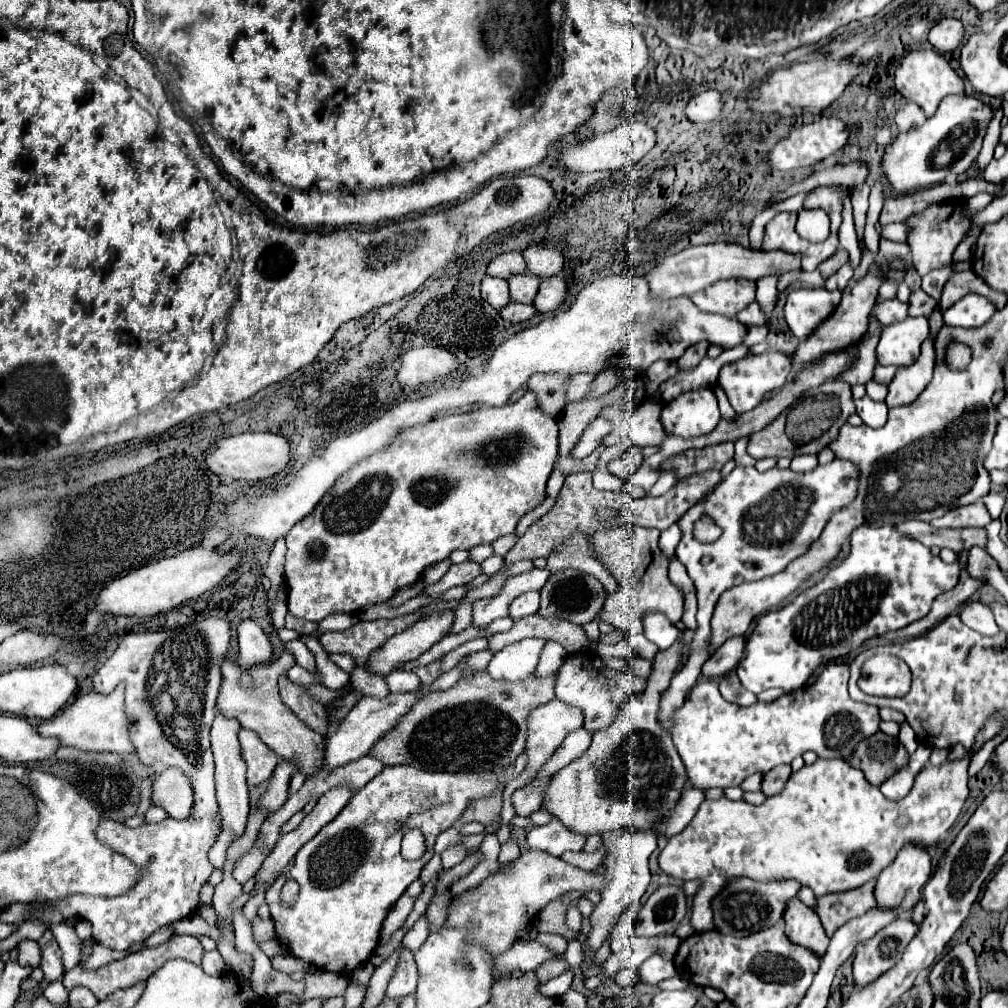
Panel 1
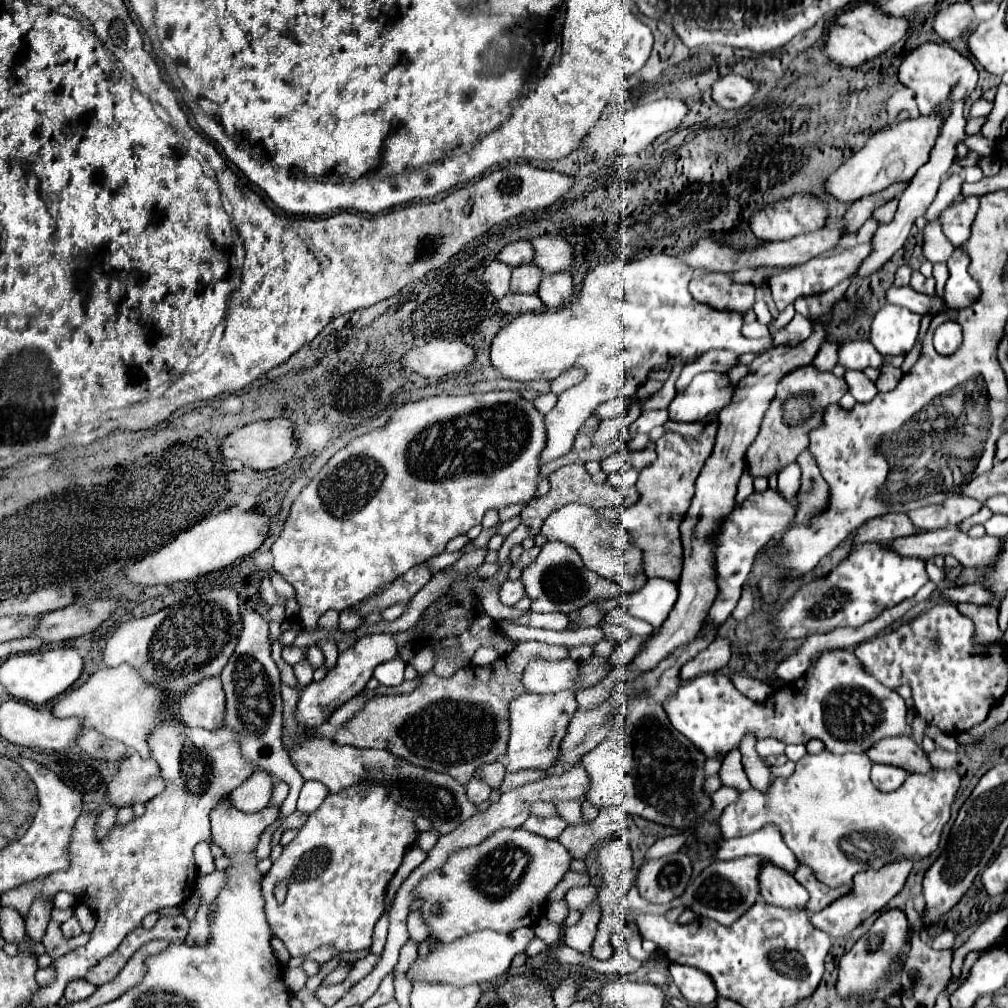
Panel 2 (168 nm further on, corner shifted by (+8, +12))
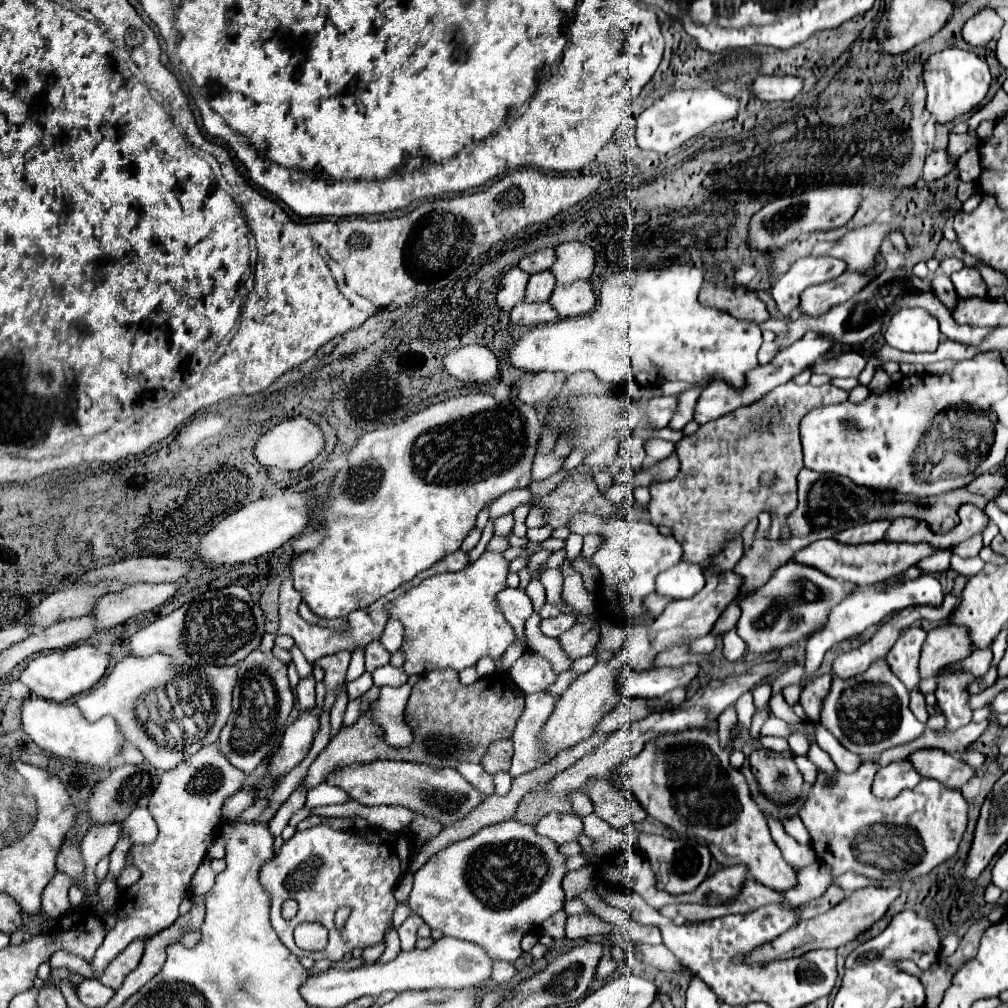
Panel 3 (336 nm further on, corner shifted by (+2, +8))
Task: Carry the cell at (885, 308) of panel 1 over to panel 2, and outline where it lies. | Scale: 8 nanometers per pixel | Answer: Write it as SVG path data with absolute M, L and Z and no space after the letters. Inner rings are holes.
M891 286L885 294L885 300L889 304L899 304L899 306L905 306L909 310L915 310L917 314L925 314L925 312L937 314L939 310L945 308L943 298L935 298L935 295L923 296L923 294L917 294L909 286L901 286L901 288Z

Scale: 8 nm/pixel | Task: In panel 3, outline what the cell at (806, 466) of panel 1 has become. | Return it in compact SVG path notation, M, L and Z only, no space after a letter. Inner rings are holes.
M789 560L755 594L737 598L737 606L741 608L737 634L745 640L747 652L751 654L767 654L771 650L795 646L797 642L807 640L807 636L823 628L831 608L835 608L835 604L839 604L839 600L851 592L851 586L837 584L817 568Z

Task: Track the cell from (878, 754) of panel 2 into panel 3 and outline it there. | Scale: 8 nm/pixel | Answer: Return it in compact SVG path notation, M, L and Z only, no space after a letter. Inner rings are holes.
M941 748L917 750L909 756L909 760L925 778L933 778L943 786L955 788L955 790L959 790L963 784L967 784L975 776L975 768L955 760L951 754L947 754Z

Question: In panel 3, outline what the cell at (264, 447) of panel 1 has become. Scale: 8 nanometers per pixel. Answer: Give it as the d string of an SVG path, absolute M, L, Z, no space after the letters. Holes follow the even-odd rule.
M299 416L299 418L283 420L275 428L271 428L267 434L263 434L257 440L255 456L263 466L275 466L275 468L283 468L283 470L299 470L305 464L309 464L311 460L315 460L317 454L323 450L323 446L325 446L325 436L323 436L321 428L317 424L313 424L311 420Z

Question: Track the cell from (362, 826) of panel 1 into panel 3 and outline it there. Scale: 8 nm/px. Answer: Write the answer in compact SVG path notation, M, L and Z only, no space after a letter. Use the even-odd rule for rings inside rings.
M327 824L301 832L297 830L293 838L285 840L281 850L261 868L261 884L271 896L271 924L279 934L279 940L299 958L331 958L333 962L341 960L353 948L377 944L383 940L385 930L391 924L397 906L393 890L403 876L409 858L411 844L405 834L393 834L381 828L369 828L365 832L333 830ZM287 898L299 902L299 912L293 920L283 920L281 916L281 904ZM341 906L349 906L351 914L343 930L337 930L333 918ZM301 922L323 924L329 930L329 944L319 952L299 950L293 942L293 928Z

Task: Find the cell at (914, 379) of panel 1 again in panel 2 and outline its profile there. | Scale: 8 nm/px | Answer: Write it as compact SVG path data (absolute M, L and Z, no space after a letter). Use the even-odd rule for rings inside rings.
M885 362L885 364L881 366L881 374L879 374L875 386L877 386L879 392L889 392L889 390L893 390L893 388L899 384L901 376L903 376L901 368L895 368L895 366L891 366L889 362Z

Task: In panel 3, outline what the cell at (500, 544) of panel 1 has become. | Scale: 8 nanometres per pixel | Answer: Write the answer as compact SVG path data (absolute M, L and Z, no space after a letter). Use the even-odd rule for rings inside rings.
M531 506L527 516L527 528L539 528L547 524L547 512L541 506Z

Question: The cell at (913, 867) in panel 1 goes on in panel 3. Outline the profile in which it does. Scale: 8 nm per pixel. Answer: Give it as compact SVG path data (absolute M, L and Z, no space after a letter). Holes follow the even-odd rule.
M893 886L893 888L863 888L853 892L851 896L847 896L843 902L839 902L835 908L831 908L825 914L819 914L811 920L801 920L801 924L797 924L795 928L789 928L787 932L783 932L781 936L777 936L773 942L761 944L757 950L751 952L751 956L747 958L749 964L769 964L781 958L797 958L803 956L811 950L819 950L819 948L839 948L845 946L847 942L855 940L861 932L865 932L867 928L871 928L891 906L891 902L899 896L901 888Z

